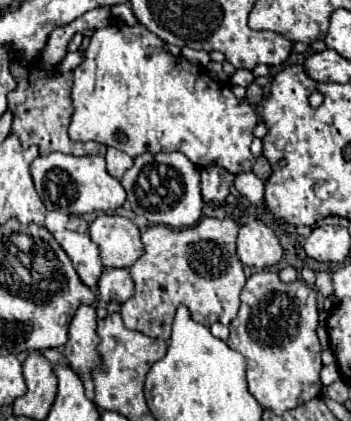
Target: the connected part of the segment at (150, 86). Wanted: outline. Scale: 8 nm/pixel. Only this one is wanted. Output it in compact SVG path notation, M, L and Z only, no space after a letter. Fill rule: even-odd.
M111 24L107 28L95 30L91 42L85 50L85 60L73 70L73 116L69 126L69 138L87 142L95 140L105 146L119 148L127 152L131 158L143 152L183 152L195 166L221 166L233 176L241 172L251 172L255 164L255 156L249 146L253 142L253 130L257 126L257 116L249 102L237 100L231 90L223 90L205 70L197 64L191 64L183 56L169 54L163 48L163 40L143 28L127 26L127 24Z

